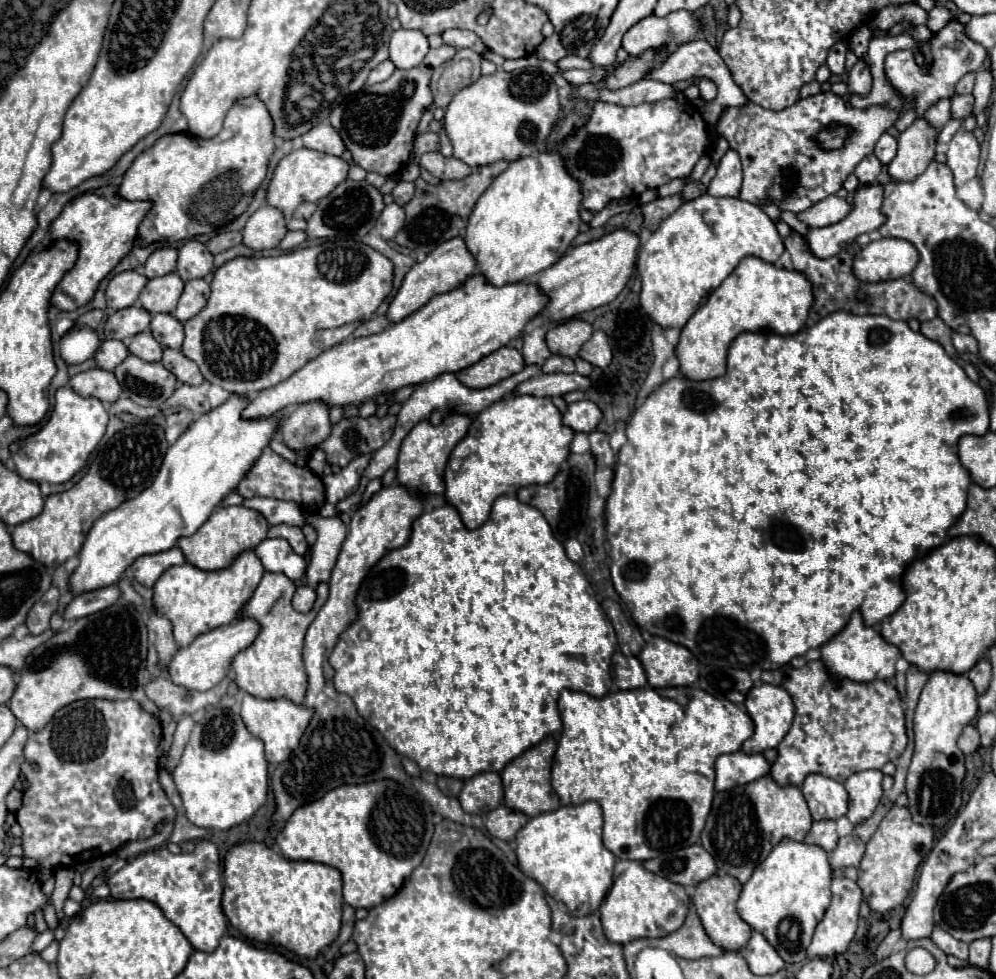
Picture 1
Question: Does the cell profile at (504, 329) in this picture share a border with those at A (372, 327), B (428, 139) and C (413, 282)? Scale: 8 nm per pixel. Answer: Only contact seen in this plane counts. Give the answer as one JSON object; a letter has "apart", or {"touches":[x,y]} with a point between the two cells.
{"A":{"touches":[370,334]},"B":"apart","C":{"touches":[432,298]}}

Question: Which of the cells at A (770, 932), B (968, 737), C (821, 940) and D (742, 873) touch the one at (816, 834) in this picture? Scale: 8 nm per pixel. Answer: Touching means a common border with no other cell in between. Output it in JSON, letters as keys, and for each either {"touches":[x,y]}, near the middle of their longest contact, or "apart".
{"A":{"touches":[817,846]},"B":"apart","C":"apart","D":{"touches":[807,831]}}

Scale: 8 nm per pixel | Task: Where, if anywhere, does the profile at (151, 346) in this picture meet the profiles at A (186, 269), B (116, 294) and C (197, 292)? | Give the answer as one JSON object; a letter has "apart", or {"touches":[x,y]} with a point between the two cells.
{"A":"apart","B":"apart","C":"apart"}

